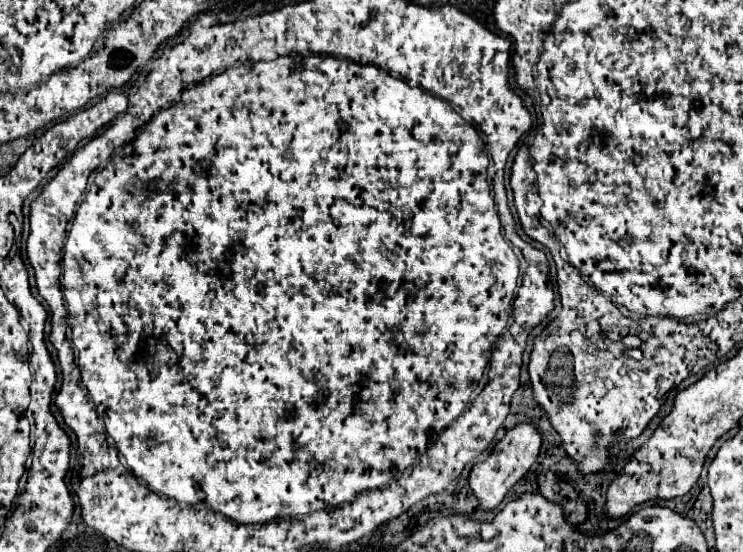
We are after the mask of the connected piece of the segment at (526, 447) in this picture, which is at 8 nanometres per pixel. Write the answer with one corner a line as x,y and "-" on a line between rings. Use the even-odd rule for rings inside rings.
523,422
523,424
517,424
515,428
507,430
505,436
497,442
497,446
495,446
497,456
489,456
487,460
473,466
473,470
469,474
469,484
485,510
493,510
505,498
505,494
511,490
511,486
517,480
521,480
523,474
537,460
539,450
541,450
541,434
539,434
537,426
531,422

